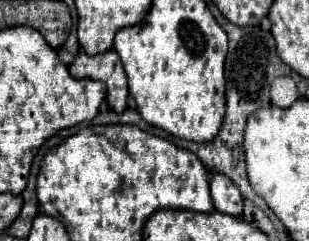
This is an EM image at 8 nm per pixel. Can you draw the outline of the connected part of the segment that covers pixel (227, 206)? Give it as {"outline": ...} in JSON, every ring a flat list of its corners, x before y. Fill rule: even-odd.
{"outline":[[215,173,211,179,211,197,215,203,215,209,233,217,241,217,243,213,243,197,235,183,231,183,229,177,223,177,221,173]]}

